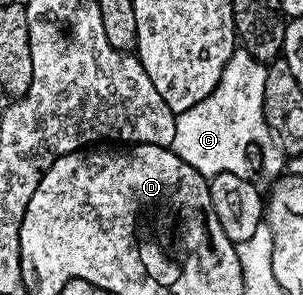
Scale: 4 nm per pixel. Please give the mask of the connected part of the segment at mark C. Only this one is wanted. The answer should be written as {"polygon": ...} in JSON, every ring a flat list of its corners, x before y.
{"polygon":[[236,47,225,70,222,71,217,87,213,92,203,99,196,106,189,110,178,113,175,117,174,136,171,149,182,161,188,162,198,173,205,177,216,176,217,173,237,174,238,177,247,176,247,150,255,144,263,147,264,153,261,156,261,172,267,176,268,181,275,181,287,168,287,156,282,147,276,146,275,136,271,131,264,117,264,94,267,67,262,61,257,61,243,47]]}

